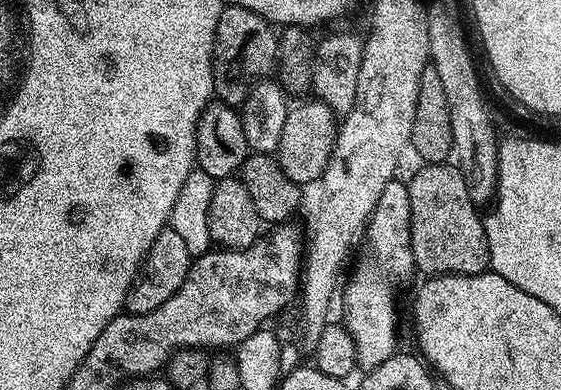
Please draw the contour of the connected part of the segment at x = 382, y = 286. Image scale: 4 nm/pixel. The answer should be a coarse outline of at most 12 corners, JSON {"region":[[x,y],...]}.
{"region":[[390,182],[340,290],[363,371],[399,349],[394,285],[415,273],[410,188]]}

